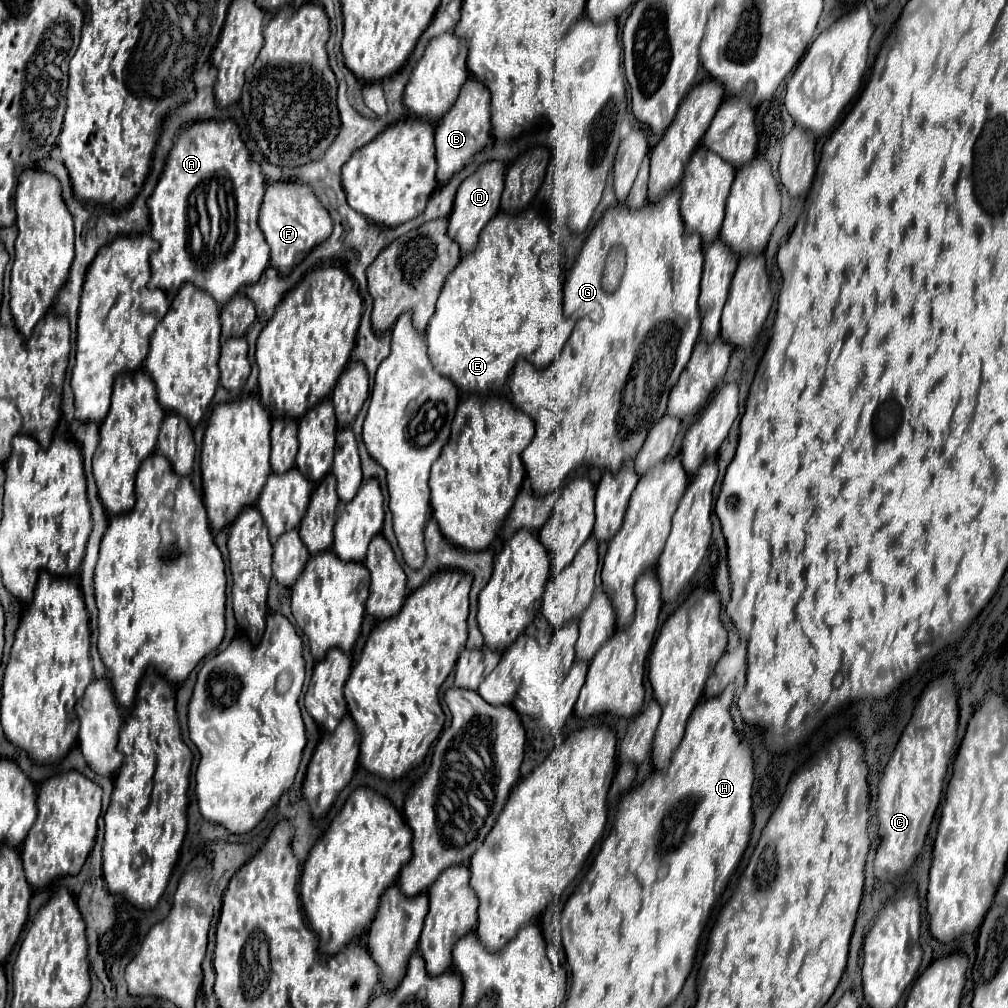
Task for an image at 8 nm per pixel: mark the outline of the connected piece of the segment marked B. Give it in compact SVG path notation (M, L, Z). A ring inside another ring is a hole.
M472 77L462 87L462 93L458 95L458 101L454 103L454 109L438 121L434 131L434 145L436 145L436 181L438 185L444 185L452 179L454 173L464 169L470 159L490 141L490 93L478 85Z

